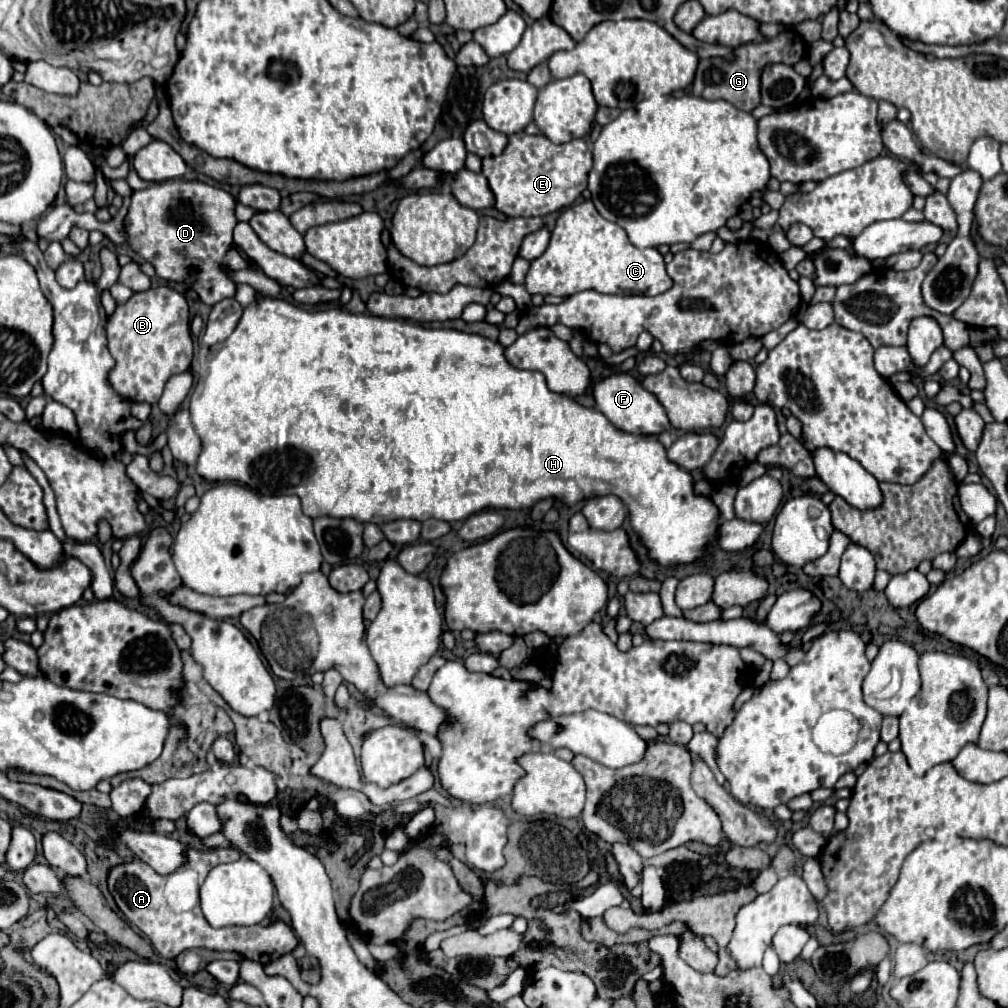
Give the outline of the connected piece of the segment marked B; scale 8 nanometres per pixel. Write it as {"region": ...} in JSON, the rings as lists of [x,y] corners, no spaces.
{"region":[[[168,286],[134,292],[128,302],[116,304],[116,310],[108,316],[106,334],[108,350],[116,360],[116,366],[108,374],[108,382],[118,396],[130,402],[156,404],[166,380],[186,372],[192,362],[188,302]]]}

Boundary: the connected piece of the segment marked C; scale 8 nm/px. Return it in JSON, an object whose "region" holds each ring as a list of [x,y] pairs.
{"region":[[[586,200],[560,212],[550,234],[550,244],[546,252],[530,264],[524,286],[530,294],[542,296],[572,296],[582,290],[596,290],[604,294],[648,292],[648,296],[656,296],[666,292],[672,282],[666,274],[662,254],[656,248],[634,248],[628,242],[626,232],[618,224],[602,218],[592,200]]]}

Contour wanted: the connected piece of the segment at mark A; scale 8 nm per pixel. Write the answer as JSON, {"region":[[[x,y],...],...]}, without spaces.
{"region":[[[132,860],[118,866],[112,866],[108,872],[108,890],[118,906],[118,910],[124,914],[126,922],[134,924],[142,934],[148,936],[152,946],[162,958],[176,958],[180,952],[188,948],[208,948],[218,952],[238,952],[248,960],[268,964],[288,952],[292,952],[298,946],[298,938],[294,930],[284,922],[272,922],[268,926],[228,926],[228,928],[212,928],[200,906],[194,906],[188,912],[174,914],[166,900],[164,900],[164,884],[168,876],[156,874],[146,862]]]}

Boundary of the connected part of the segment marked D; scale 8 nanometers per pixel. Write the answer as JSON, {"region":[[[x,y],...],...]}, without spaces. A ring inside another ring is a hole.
{"region":[[[174,178],[168,182],[152,184],[144,190],[136,190],[132,194],[132,202],[130,202],[128,214],[124,218],[126,242],[138,256],[142,256],[146,262],[150,262],[154,266],[154,270],[160,278],[170,280],[170,282],[184,282],[186,286],[196,290],[200,302],[214,306],[216,302],[220,302],[224,298],[232,298],[236,294],[238,284],[228,276],[228,272],[236,272],[236,270],[244,270],[244,268],[258,270],[258,266],[254,262],[242,258],[238,248],[232,246],[234,244],[232,232],[234,232],[234,226],[238,224],[234,208],[236,208],[236,198],[232,194],[224,192],[222,188],[214,188],[210,184],[198,182],[198,180]]]}

